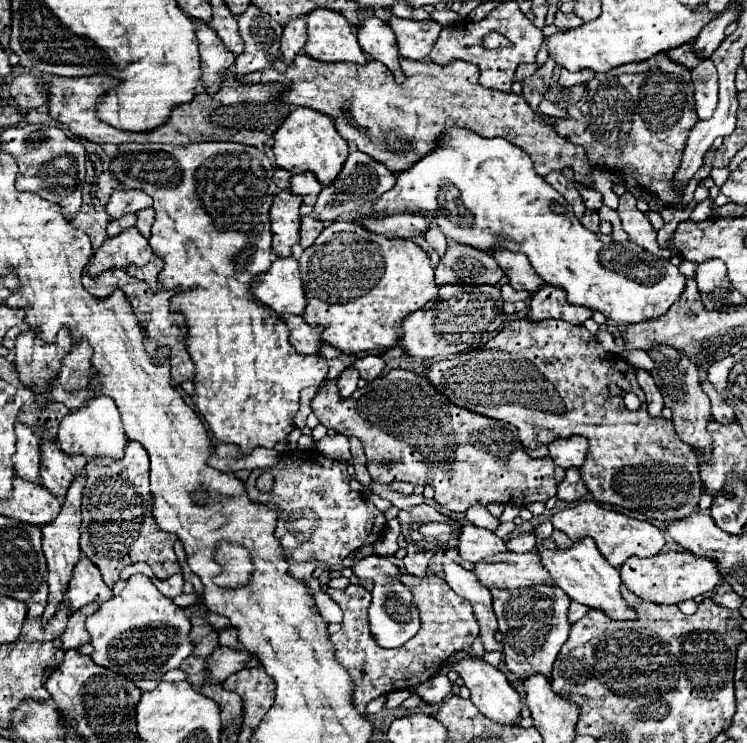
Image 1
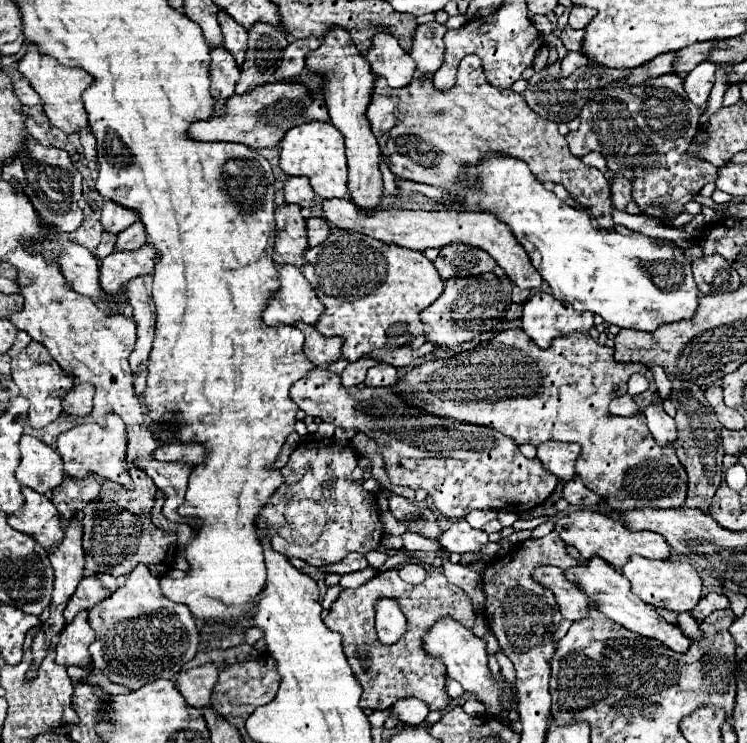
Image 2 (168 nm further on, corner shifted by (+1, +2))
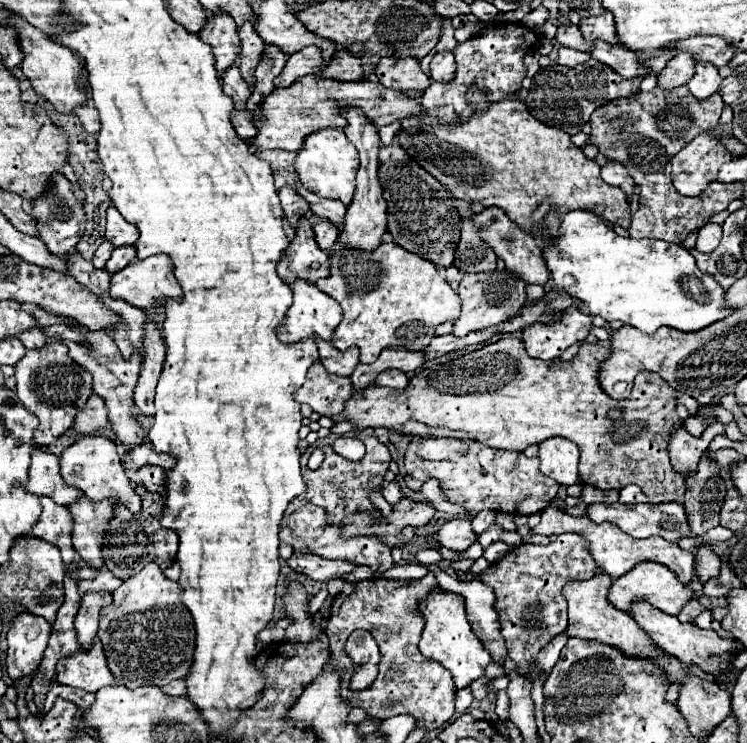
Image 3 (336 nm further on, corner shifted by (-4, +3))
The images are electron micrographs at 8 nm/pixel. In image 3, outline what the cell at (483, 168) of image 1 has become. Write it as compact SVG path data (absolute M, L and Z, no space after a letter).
M582 209L564 215L558 237L552 239L550 231L542 227L538 239L542 241L546 267L558 289L582 301L590 315L600 315L608 323L622 321L624 325L632 325L644 333L654 333L662 325L674 327L678 331L698 331L730 313L730 309L724 305L724 289L710 275L704 275L696 267L696 259L690 255L690 251L686 251L684 245L666 243L660 239L620 237L610 227L606 227L600 217Z

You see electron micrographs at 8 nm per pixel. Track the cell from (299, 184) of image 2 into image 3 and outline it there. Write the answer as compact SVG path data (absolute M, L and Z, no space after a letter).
M284 185L280 191L278 191L278 197L280 197L280 203L282 203L282 209L284 209L284 215L286 219L290 221L292 227L296 227L296 221L306 213L310 211L310 203L306 203L306 199L302 199L298 195L298 191L290 185Z

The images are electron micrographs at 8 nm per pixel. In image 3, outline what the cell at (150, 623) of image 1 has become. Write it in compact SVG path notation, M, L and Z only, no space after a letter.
M148 563L142 571L126 579L116 591L112 605L100 611L98 637L102 641L108 669L116 677L116 685L138 689L142 685L164 687L172 679L190 673L196 629L186 605L180 601L180 585L162 575L156 563Z

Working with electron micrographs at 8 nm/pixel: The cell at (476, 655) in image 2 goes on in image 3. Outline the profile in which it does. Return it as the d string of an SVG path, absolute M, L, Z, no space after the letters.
M434 591L420 605L420 611L426 619L426 627L424 627L422 639L420 639L422 655L432 661L438 661L448 671L452 671L452 677L454 677L454 683L458 689L468 687L472 681L482 677L486 671L486 665L492 661L492 657L486 651L484 643L474 635L474 631L468 623L468 617L464 611L464 599L456 593Z

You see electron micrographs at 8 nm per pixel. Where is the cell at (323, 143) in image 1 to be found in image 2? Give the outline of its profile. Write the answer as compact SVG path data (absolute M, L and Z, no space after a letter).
M307 122L291 128L281 140L281 170L287 176L307 176L321 198L347 198L347 160L341 132L329 122Z

